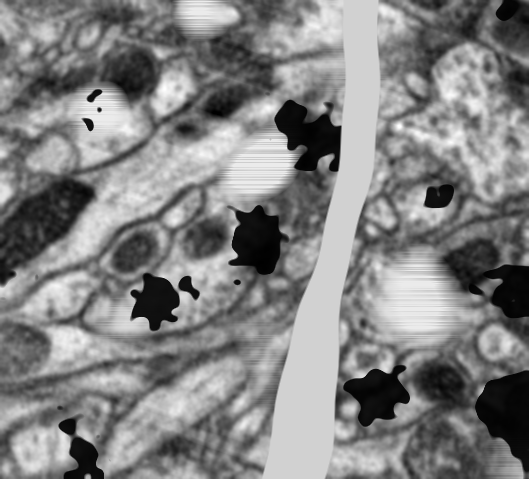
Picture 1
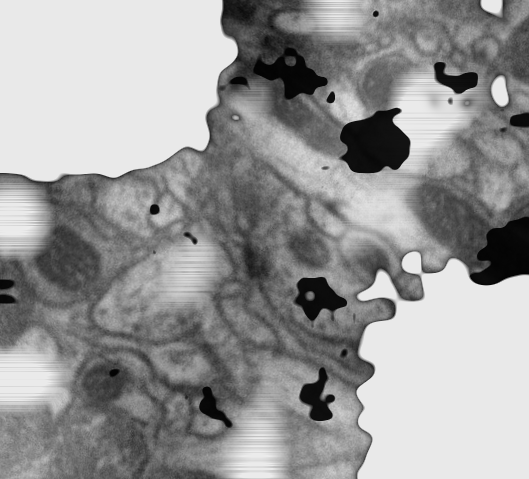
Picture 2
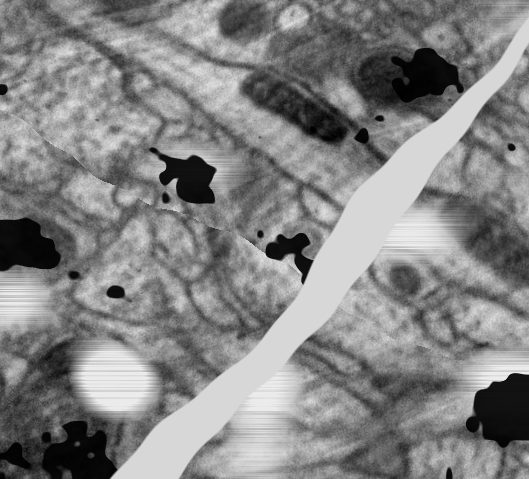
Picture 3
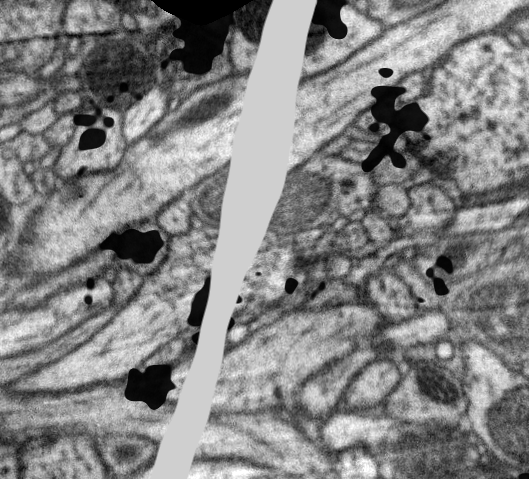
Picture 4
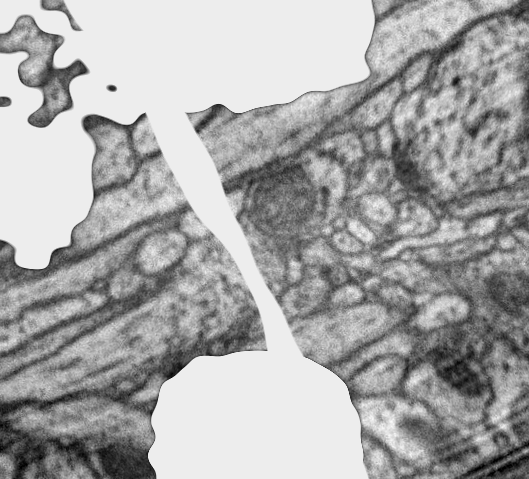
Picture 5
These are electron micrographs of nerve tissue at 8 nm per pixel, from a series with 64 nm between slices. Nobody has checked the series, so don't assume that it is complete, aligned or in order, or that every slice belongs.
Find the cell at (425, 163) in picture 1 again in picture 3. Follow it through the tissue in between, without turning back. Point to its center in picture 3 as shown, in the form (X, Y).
(151, 168)

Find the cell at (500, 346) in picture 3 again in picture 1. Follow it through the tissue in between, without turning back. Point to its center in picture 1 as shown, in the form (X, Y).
(66, 297)

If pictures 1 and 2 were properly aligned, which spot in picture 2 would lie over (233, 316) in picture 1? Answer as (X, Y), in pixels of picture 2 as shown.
(278, 321)

